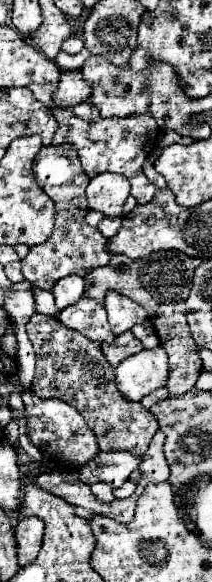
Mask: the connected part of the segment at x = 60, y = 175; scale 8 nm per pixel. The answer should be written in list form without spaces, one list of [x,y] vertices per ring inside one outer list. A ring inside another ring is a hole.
[[[71,144],[43,146],[33,162],[33,174],[43,192],[55,202],[55,228],[49,240],[33,246],[27,258],[21,260],[21,264],[25,280],[29,280],[35,288],[51,290],[55,282],[65,276],[87,276],[91,268],[107,264],[107,260],[111,260],[111,254],[105,250],[107,238],[85,222],[85,214],[89,212],[85,200],[89,176],[83,172],[75,148]]]

